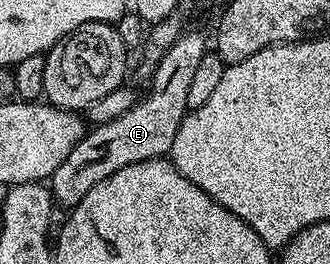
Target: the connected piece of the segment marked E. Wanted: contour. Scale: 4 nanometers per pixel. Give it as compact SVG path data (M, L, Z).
M186 31L181 38L155 63L157 69L153 73L153 82L149 85L149 94L142 96L119 119L111 119L111 123L92 126L84 139L75 143L75 151L55 167L51 178L53 200L65 211L72 211L75 206L99 183L103 183L115 171L123 167L131 167L131 163L143 163L156 157L165 157L171 143L175 143L175 135L183 123L187 107L187 90L191 87L199 59L207 52L205 37L201 33Z

